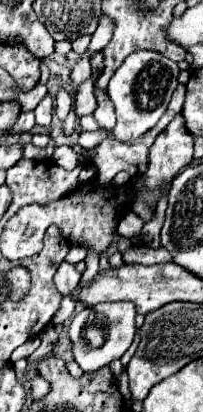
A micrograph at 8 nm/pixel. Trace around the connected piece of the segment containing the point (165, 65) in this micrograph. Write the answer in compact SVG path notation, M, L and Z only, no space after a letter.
M154 50L132 52L108 82L108 96L114 102L116 116L118 116L116 126L112 130L83 131L79 136L78 144L84 148L94 148L104 138L132 140L142 136L146 130L154 128L162 112L166 110L172 92L178 86L178 76L180 76L178 64L172 62L170 58L164 58L160 52Z

